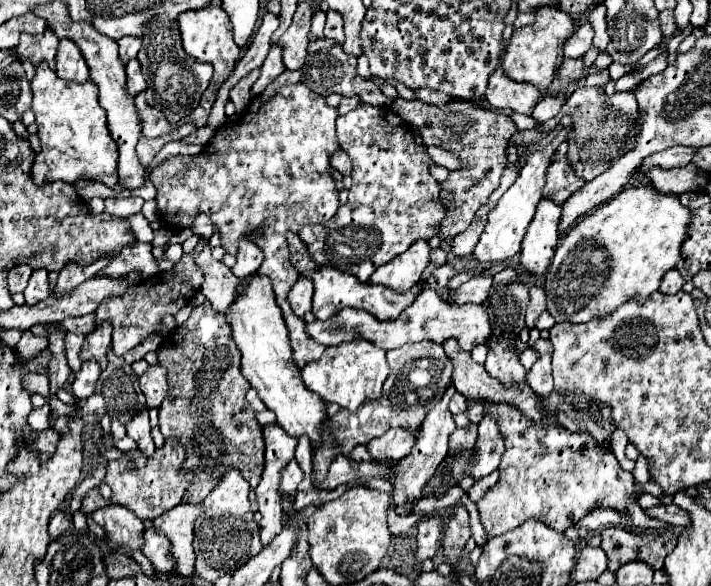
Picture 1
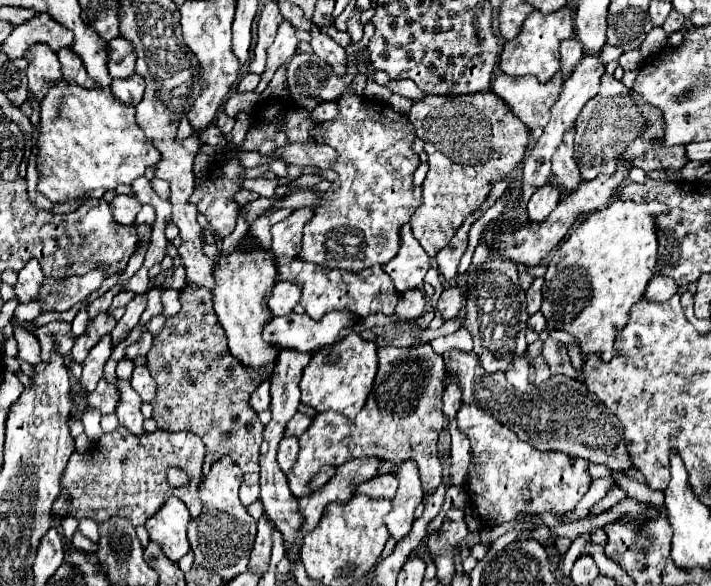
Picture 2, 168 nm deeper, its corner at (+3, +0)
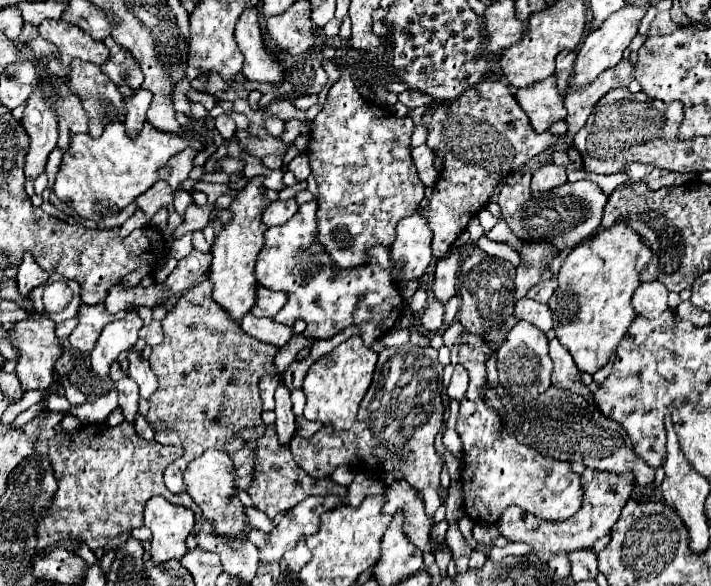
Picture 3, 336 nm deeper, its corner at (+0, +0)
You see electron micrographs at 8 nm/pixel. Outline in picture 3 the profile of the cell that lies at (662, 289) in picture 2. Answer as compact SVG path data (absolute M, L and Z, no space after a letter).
M642 282L634 296L632 306L636 314L642 314L646 318L658 318L668 308L668 290L662 286L662 282Z

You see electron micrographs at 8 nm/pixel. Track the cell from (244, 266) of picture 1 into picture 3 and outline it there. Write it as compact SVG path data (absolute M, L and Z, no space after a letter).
M294 198L282 202L282 200L276 200L272 202L266 210L264 210L264 216L262 216L262 224L266 226L280 226L280 224L286 224L298 210L298 204Z

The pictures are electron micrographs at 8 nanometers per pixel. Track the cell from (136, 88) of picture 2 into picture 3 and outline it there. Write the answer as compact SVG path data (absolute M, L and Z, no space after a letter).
M144 88L132 90L132 96L122 98L124 112L126 112L124 128L126 128L126 134L130 138L134 138L142 130L142 124L146 120L146 110L150 106L150 100L152 100L152 94L148 90L144 90Z

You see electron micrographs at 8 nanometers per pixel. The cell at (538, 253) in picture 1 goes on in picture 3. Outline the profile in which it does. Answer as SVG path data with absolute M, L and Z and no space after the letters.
M546 164L540 170L534 172L532 176L532 192L544 192L544 190L552 190L556 186L566 184L566 170L562 166L554 166L554 164Z

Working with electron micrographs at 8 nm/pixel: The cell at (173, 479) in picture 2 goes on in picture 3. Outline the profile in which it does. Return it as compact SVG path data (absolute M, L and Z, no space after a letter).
M204 280L178 298L178 302L170 308L170 312L162 320L164 342L158 346L152 346L152 354L148 358L154 374L158 376L158 390L148 400L150 410L146 414L146 420L154 426L156 430L154 438L158 442L184 448L182 458L171 463L163 474L166 487L177 494L186 491L183 479L186 466L194 458L202 456L202 452L208 448L228 452L236 468L236 486L240 490L250 488L250 482L254 480L254 454L256 454L258 438L262 438L266 430L260 418L262 402L260 402L258 382L266 374L278 374L274 366L278 348L266 342L258 342L248 334L242 334L242 328L236 322L232 322L228 314L222 312L222 308L216 306L210 292L212 292L212 284Z

